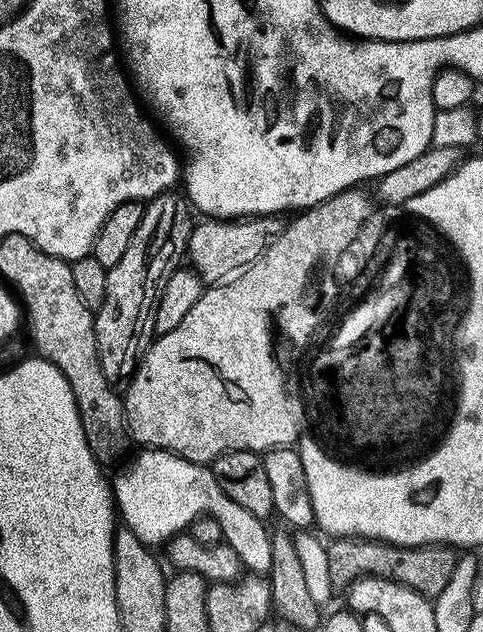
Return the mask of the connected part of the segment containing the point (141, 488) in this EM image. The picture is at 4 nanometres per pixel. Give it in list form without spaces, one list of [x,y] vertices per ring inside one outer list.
[[[159,448],[141,449],[139,455],[133,460],[131,465],[123,463],[118,474],[111,481],[111,491],[114,493],[115,507],[119,517],[124,517],[123,523],[132,533],[138,536],[139,540],[149,546],[155,544],[163,545],[171,537],[181,535],[195,519],[201,515],[214,517],[223,532],[223,541],[232,546],[232,550],[237,552],[243,567],[247,571],[257,575],[269,573],[272,564],[271,533],[266,530],[266,524],[256,518],[254,514],[245,510],[244,506],[237,505],[228,498],[220,489],[219,482],[216,481],[213,469],[209,465],[202,465],[188,462],[187,459],[180,458],[170,451],[162,451]]]

